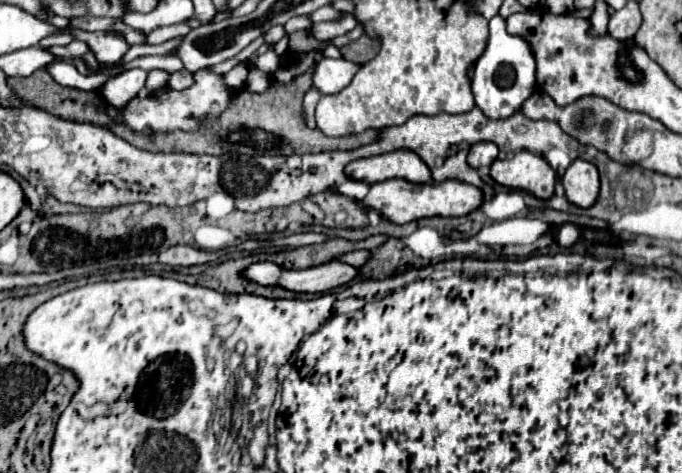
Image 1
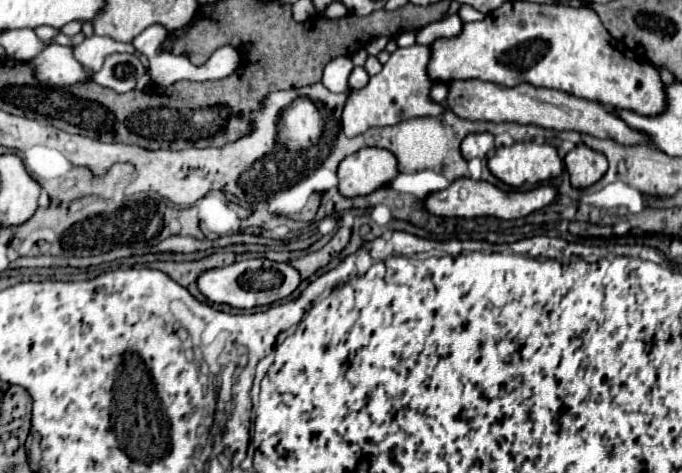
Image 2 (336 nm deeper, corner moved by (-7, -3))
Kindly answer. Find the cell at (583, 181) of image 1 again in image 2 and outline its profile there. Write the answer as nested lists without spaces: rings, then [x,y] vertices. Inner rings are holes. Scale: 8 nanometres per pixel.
[[[577,145],[571,153],[567,153],[565,167],[571,175],[571,185],[575,189],[585,189],[605,175],[607,159],[599,151],[593,151],[585,145]]]

